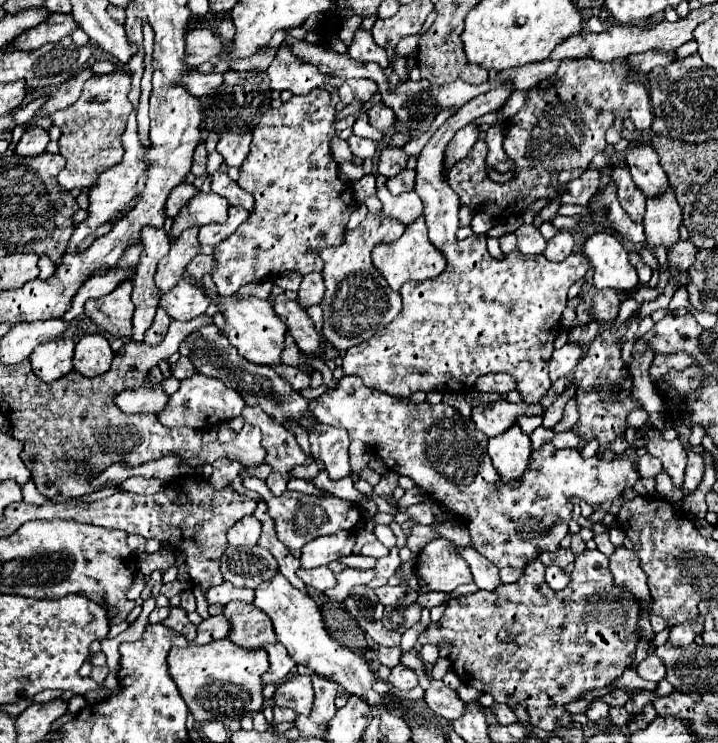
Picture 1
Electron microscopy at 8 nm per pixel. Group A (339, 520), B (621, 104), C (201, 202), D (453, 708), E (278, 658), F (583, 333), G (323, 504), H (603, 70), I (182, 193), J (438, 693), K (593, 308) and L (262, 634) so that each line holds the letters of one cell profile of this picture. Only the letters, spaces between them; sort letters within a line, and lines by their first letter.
A G
B H
C
D J
E
F
I
K
L

